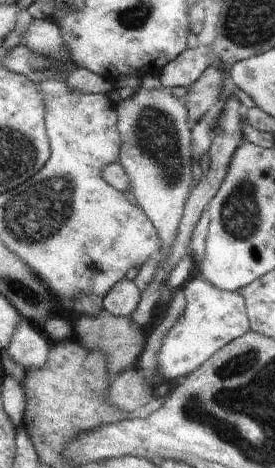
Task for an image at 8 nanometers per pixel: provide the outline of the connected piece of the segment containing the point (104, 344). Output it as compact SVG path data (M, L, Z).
M105 309L97 313L97 317L80 315L74 326L77 339L87 347L87 351L101 351L107 361L107 373L111 380L119 373L137 365L145 345L145 329L139 329L131 317L115 317Z

